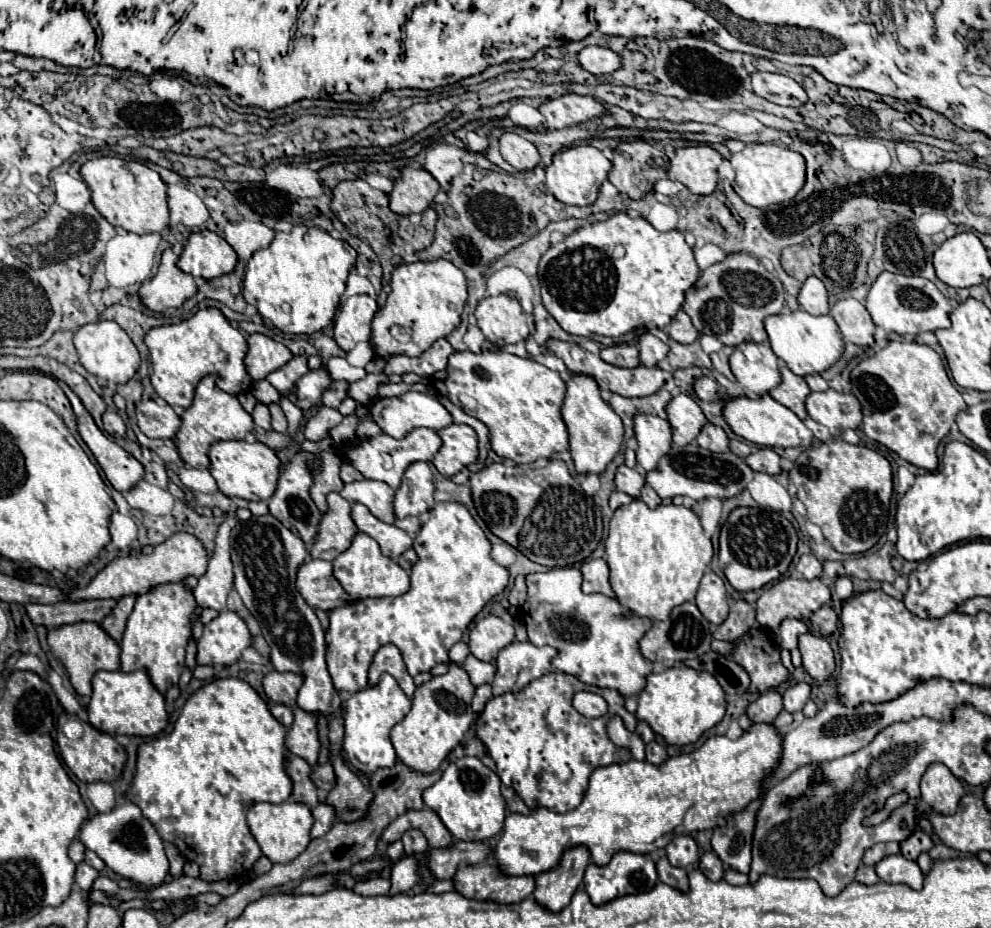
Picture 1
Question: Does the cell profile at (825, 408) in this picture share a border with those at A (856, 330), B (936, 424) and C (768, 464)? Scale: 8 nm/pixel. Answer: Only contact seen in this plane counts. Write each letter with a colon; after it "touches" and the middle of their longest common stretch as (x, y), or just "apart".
A: apart
B: touches (860, 407)
C: apart

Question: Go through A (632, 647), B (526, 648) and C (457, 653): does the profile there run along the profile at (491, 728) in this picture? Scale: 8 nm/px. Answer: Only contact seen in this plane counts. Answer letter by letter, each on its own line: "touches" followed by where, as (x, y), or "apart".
A: touches (588, 684)
B: touches (524, 686)
C: apart

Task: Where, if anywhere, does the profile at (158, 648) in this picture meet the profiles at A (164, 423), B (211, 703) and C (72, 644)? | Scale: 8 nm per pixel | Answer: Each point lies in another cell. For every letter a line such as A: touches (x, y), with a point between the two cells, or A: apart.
A: apart
B: apart
C: touches (119, 655)

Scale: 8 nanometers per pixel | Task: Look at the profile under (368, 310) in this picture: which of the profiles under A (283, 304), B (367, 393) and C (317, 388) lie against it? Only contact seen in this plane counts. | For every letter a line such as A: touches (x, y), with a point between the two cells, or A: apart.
A: touches (336, 312)
B: apart
C: apart

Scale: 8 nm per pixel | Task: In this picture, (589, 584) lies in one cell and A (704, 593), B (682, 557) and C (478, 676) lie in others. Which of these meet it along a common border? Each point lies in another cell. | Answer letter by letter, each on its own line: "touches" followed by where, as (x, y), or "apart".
A: apart
B: touches (608, 577)
C: apart

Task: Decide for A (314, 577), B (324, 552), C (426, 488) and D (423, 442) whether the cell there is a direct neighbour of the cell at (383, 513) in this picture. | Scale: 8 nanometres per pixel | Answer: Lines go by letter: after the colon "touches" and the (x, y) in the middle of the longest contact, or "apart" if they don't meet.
A: apart
B: touches (344, 498)
C: touches (392, 505)
D: touches (381, 481)

